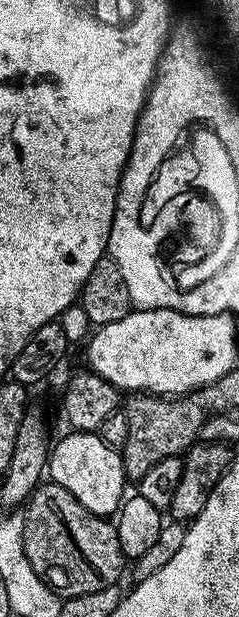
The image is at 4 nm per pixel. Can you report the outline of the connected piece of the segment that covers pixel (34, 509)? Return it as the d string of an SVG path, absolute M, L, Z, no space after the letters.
M50 482L40 483L27 498L27 503L21 512L23 522L23 545L25 546L25 558L29 558L29 566L33 566L33 570L37 570L39 577L52 588L60 598L69 596L80 596L81 594L93 594L93 590L101 590L110 584L119 584L121 578L119 575L123 572L123 564L125 565L125 557L121 550L121 544L117 542L117 530L114 523L110 519L94 516L91 512L85 510L85 506L81 506L81 502L77 502L77 498L73 498L73 494L69 494L69 490L65 490L65 486L57 486Z

